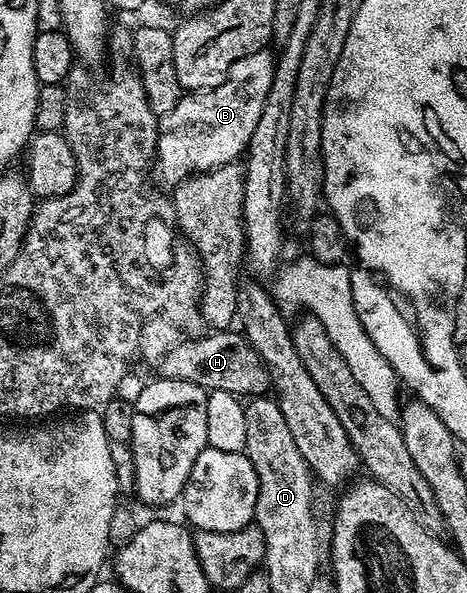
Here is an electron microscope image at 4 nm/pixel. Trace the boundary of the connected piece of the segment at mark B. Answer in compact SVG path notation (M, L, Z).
M265 48L254 52L250 56L242 56L230 68L226 80L209 90L190 90L187 94L196 98L196 106L192 106L192 114L204 122L204 138L196 134L196 150L180 150L180 154L172 154L172 158L188 158L188 171L192 174L192 166L204 166L207 170L214 170L217 166L226 166L237 161L236 157L243 155L248 148L250 136L254 136L254 124L258 124L258 116L262 116L262 104L266 100L266 92L270 92L270 84L274 76L274 54Z

